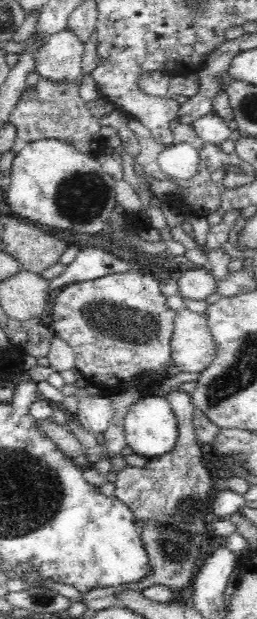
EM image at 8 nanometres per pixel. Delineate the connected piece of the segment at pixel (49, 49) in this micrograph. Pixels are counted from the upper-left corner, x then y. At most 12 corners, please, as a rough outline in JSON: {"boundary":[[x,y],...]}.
{"boundary":[[67,27],[49,35],[35,59],[39,79],[83,77],[84,44]]}

